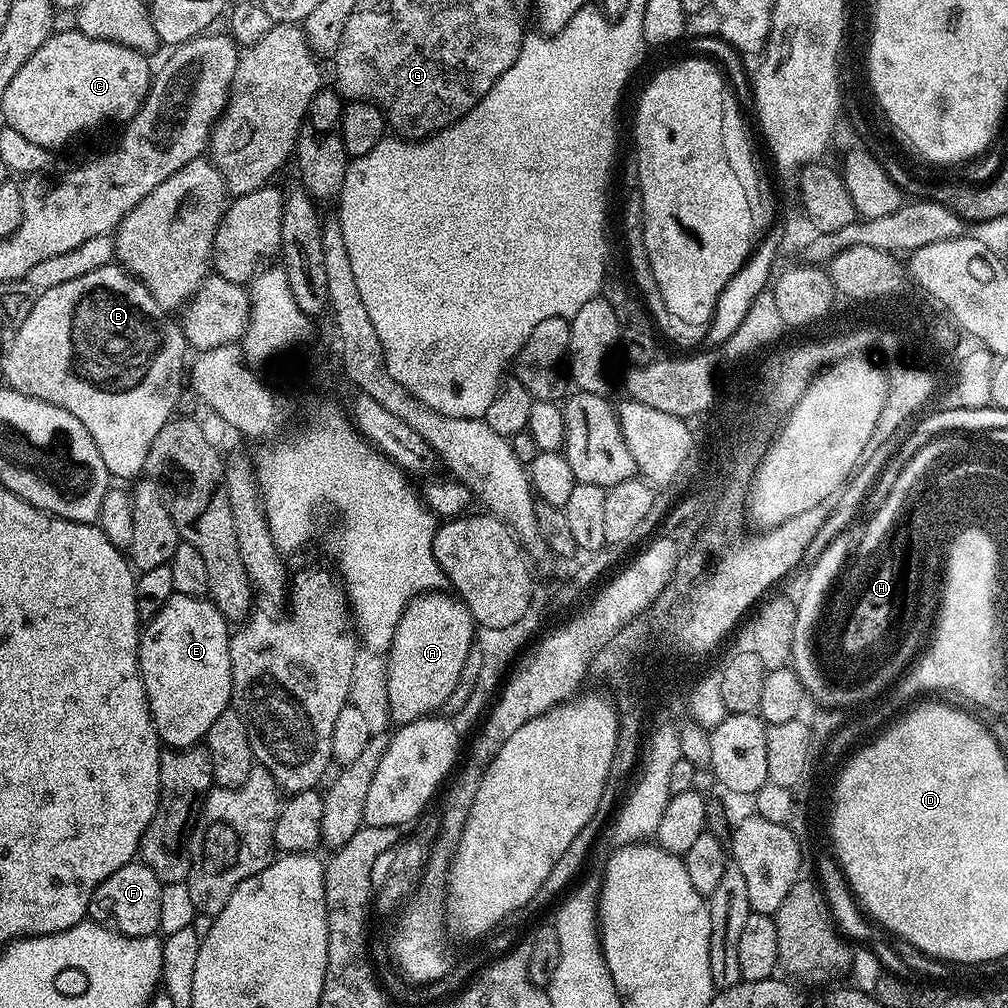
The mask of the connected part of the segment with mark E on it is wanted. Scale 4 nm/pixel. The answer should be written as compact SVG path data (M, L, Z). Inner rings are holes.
M172 596L170 602L166 602L166 606L162 606L162 610L158 610L158 614L153 620L147 621L143 625L140 634L140 677L144 683L146 690L146 698L150 706L150 714L152 721L156 727L156 733L160 736L161 741L169 748L191 748L199 745L205 739L210 730L210 726L214 722L214 718L218 718L218 714L229 711L232 699L232 671L230 670L230 650L228 642L230 639L230 624L225 620L224 616L212 601L207 598L190 598L189 596Z

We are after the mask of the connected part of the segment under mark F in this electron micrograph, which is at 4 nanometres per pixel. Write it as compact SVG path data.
M133 862L122 866L122 870L114 870L106 882L94 890L90 898L88 916L91 923L103 924L113 928L123 936L154 936L160 932L161 899L164 885L150 870L150 866Z

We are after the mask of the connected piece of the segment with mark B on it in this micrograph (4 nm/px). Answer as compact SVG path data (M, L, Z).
M113 262L74 278L74 282L62 282L62 286L39 293L29 317L14 334L16 337L9 342L4 356L3 383L22 394L70 410L94 438L109 477L135 481L144 471L150 442L173 419L172 411L180 400L180 379L186 376L186 341L179 323L154 302L154 294L146 290L141 280Z

